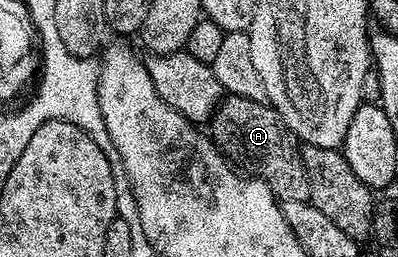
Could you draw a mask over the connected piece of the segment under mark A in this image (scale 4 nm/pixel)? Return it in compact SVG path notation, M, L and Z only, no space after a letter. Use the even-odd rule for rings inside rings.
M226 95L213 113L212 128L211 139L226 160L237 162L237 159L241 159L253 171L250 173L254 177L265 181L265 185L277 195L278 201L308 201L309 183L299 141L272 106L260 104L251 98Z

